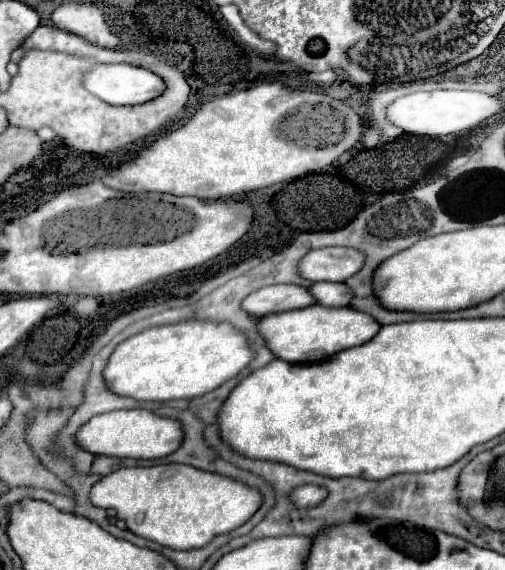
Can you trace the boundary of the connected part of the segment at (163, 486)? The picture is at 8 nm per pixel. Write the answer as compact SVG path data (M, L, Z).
M170 463L112 471L92 485L90 501L102 509L114 509L118 519L124 519L138 537L170 549L196 549L208 545L216 535L230 533L246 523L258 511L262 495L236 479Z

